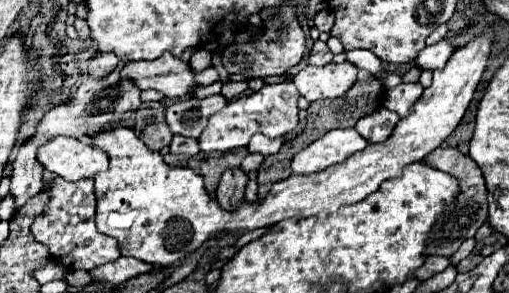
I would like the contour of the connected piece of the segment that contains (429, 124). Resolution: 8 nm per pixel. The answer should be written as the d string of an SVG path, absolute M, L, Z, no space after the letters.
M487 26L483 34L477 34L471 42L467 42L463 48L453 50L451 58L447 60L445 68L433 72L433 82L429 88L423 90L421 98L413 104L413 112L401 118L393 130L393 134L381 142L381 144L367 144L365 150L359 154L353 154L351 158L343 160L337 166L329 166L327 170L315 172L315 174L291 174L285 180L273 182L269 194L263 200L247 202L243 200L235 210L223 210L219 206L217 198L211 196L203 186L203 176L195 174L187 166L169 166L163 162L159 152L149 150L131 128L127 126L113 126L107 130L101 130L93 136L93 144L101 150L107 150L109 154L109 170L95 176L95 196L97 196L97 230L103 234L109 234L117 238L121 254L139 258L147 264L153 264L157 268L169 268L181 264L189 254L199 250L207 240L217 238L219 234L245 234L257 228L267 228L275 222L293 218L293 216L317 216L317 214L331 214L343 204L355 204L363 198L367 198L371 192L379 188L381 182L389 178L397 178L401 170L415 162L423 160L429 152L433 152L461 122L477 84L481 82L481 76L485 72L489 54L493 46L493 28Z

